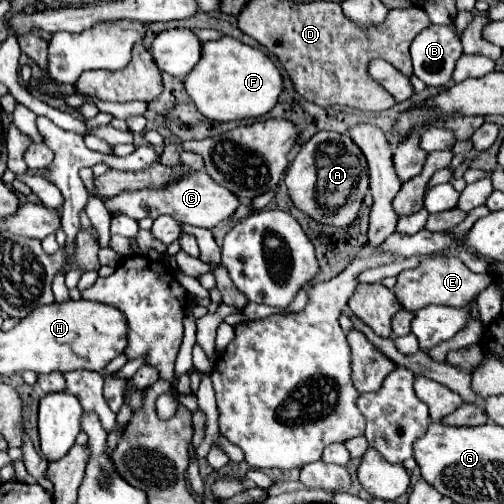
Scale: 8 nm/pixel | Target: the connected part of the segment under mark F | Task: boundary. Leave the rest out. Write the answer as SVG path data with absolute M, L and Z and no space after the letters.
M224 36L218 42L204 42L202 58L186 76L184 84L196 108L214 122L262 118L278 104L284 90L282 74L272 58L266 52L242 44L230 36Z

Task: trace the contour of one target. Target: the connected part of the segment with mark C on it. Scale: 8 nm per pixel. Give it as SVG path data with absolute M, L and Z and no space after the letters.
M190 172L188 176L180 178L178 182L166 186L164 190L160 190L160 194L152 194L152 190L138 190L138 192L124 192L116 198L104 200L106 208L110 212L120 210L122 214L134 218L134 220L142 220L142 218L152 218L156 220L162 214L174 216L180 222L192 224L192 226L200 226L200 228L214 228L220 222L228 220L236 208L238 208L238 198L224 186L216 184L206 172Z

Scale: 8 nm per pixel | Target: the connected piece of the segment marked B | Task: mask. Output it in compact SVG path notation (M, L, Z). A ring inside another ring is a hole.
M432 24L414 38L410 46L410 56L414 64L414 74L426 86L444 88L452 80L456 60L462 56L460 34L454 30L454 24Z

